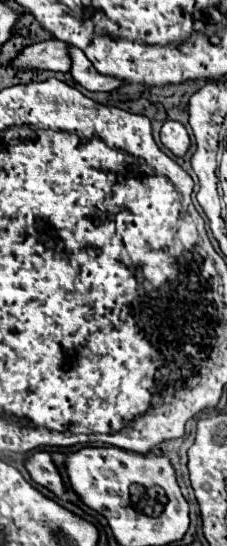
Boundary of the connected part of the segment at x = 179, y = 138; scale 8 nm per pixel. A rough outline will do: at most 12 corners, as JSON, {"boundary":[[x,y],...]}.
{"boundary":[[167,120],[161,142],[175,156],[189,150],[189,134],[183,124]]}

